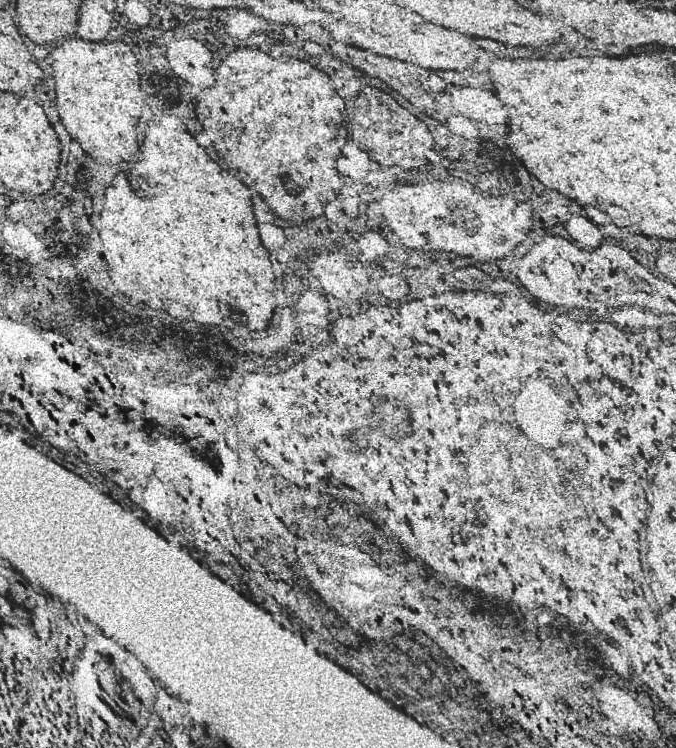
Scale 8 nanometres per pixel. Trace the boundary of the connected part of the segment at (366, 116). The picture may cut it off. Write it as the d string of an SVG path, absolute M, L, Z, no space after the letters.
M364 87L354 99L356 117L350 129L354 141L370 155L372 161L390 169L418 169L424 165L424 155L434 147L432 133L426 123L422 123L414 113L400 107L388 93L378 87Z

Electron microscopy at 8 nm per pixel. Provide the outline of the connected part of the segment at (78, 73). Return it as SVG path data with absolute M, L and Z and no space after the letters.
M70 37L54 47L50 53L52 81L56 93L56 111L66 133L80 143L80 147L100 163L114 163L126 159L138 141L138 123L142 119L142 99L136 83L136 59L132 51L118 39L84 41Z

